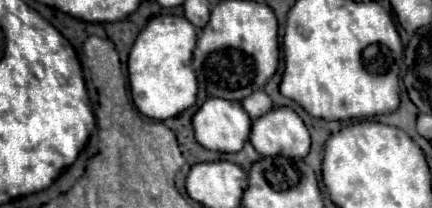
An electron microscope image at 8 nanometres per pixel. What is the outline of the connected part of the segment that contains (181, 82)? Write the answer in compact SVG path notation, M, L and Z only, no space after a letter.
M154 16L138 34L128 58L128 78L134 104L144 116L154 120L174 118L196 102L198 82L192 68L194 46L196 30L184 16Z

